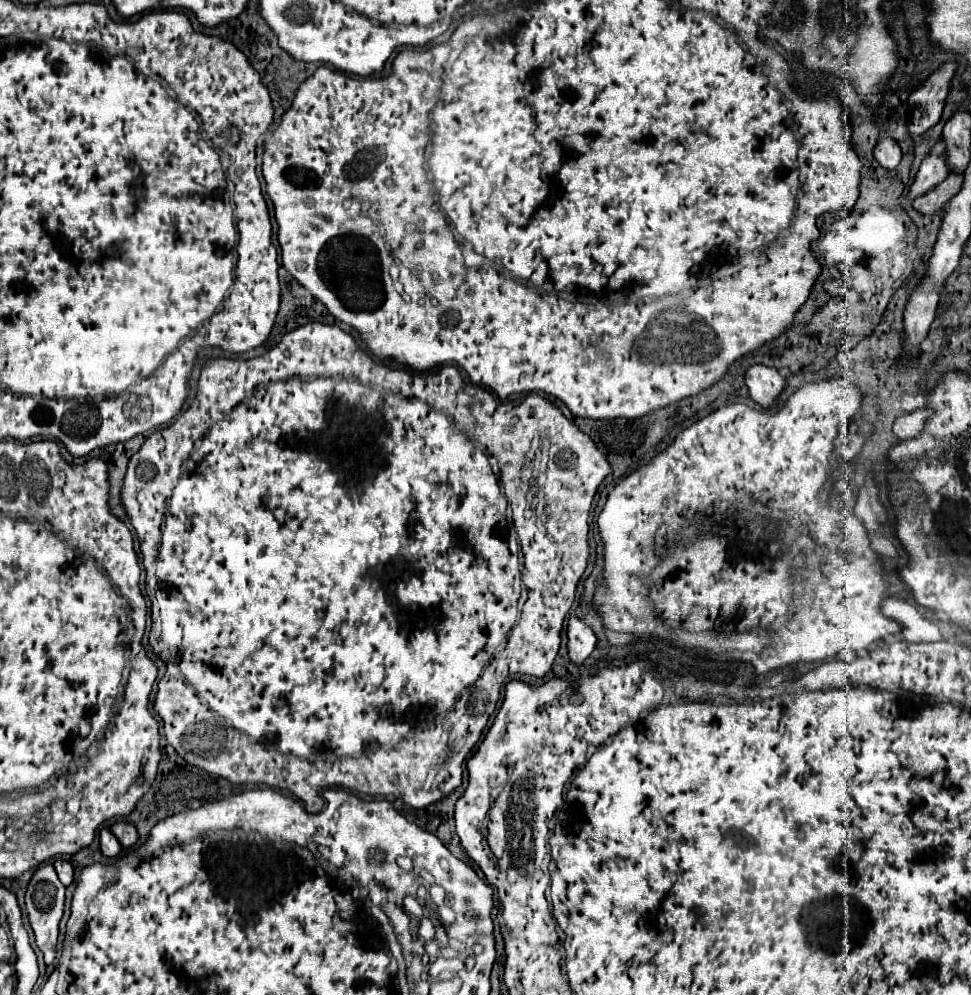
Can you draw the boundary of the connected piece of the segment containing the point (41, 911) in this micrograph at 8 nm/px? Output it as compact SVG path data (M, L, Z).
M45 863L35 869L35 873L27 885L25 905L27 905L27 913L29 913L29 925L35 933L35 941L45 955L45 963L51 965L51 961L55 959L55 945L57 945L57 937L59 937L59 921L61 921L63 907L65 907L65 885L59 881L51 863Z

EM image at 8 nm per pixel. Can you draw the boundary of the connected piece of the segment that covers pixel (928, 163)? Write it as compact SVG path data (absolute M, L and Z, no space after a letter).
M941 153L941 155L927 155L923 159L919 171L917 171L915 183L911 185L909 197L915 199L917 195L927 193L935 185L939 185L941 179L945 179L947 175L949 175L949 165L945 165L945 153Z

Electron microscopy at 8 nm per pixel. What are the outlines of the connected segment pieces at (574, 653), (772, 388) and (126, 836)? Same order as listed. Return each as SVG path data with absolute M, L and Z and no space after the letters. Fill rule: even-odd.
M577 617L569 619L567 637L569 637L569 643L567 643L569 659L571 659L573 665L581 665L593 653L597 637L591 631L591 627L581 623L581 619L577 619Z
M751 365L745 373L745 385L749 387L749 395L753 401L757 401L761 407L769 407L783 391L785 377L773 367Z
M127 821L113 823L113 825L111 825L111 831L113 831L113 835L119 839L119 843L121 843L123 847L131 847L131 845L135 845L137 839L139 839L135 825L133 825L133 823L127 823Z

